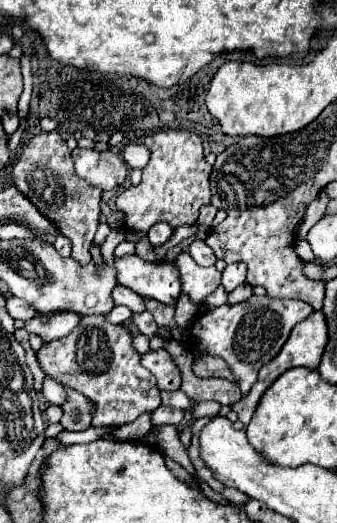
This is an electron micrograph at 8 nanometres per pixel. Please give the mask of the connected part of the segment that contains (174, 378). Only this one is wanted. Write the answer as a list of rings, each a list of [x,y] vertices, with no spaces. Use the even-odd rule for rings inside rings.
[[[166,349],[150,351],[142,355],[142,365],[158,379],[158,387],[164,391],[178,391],[182,385],[182,375]]]

